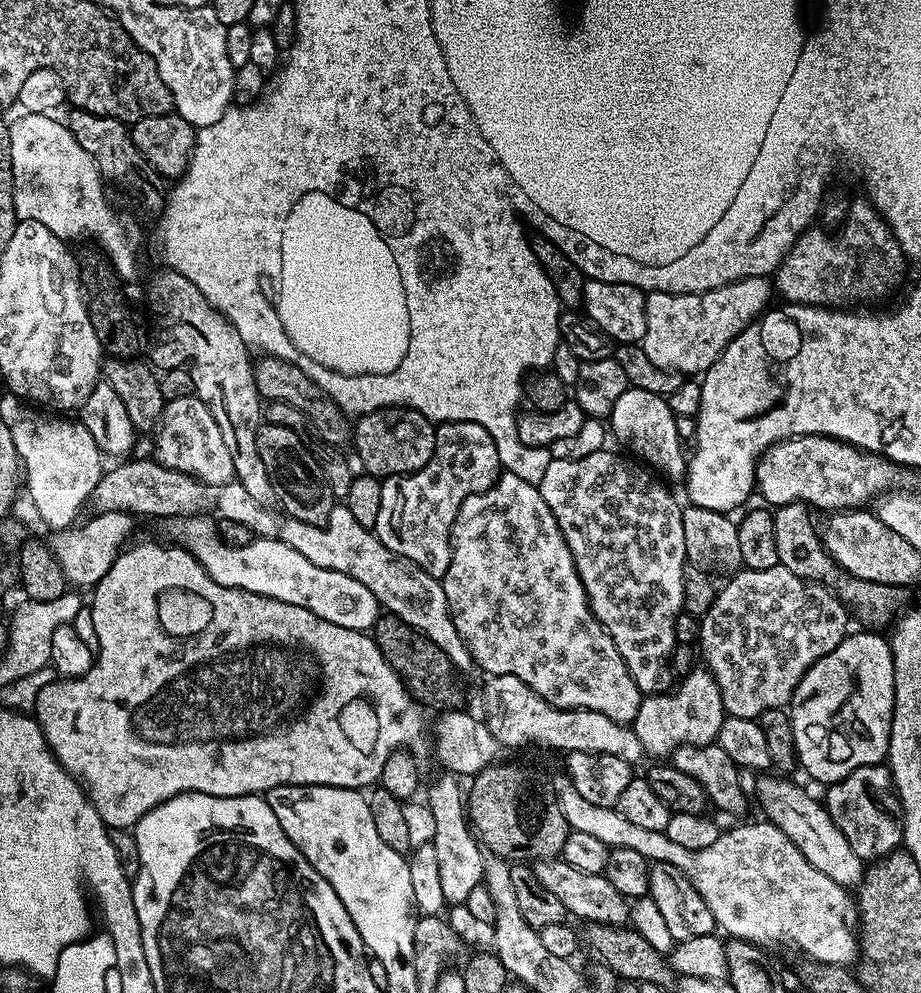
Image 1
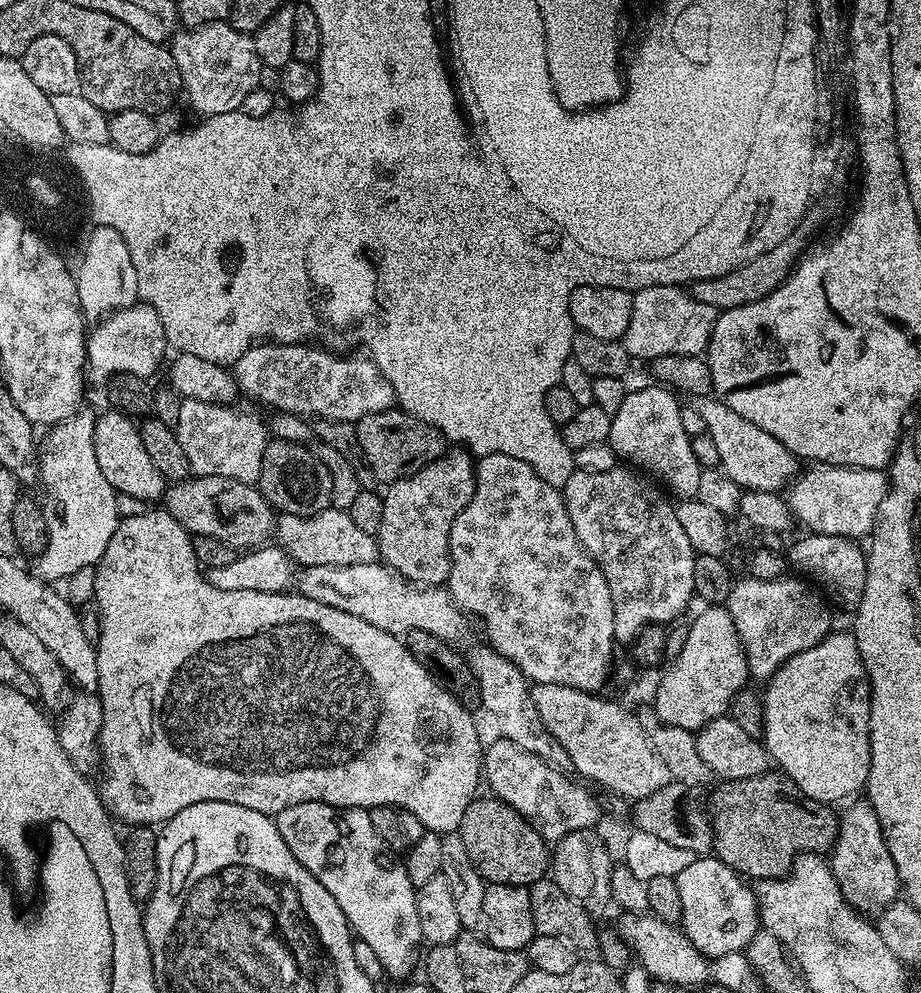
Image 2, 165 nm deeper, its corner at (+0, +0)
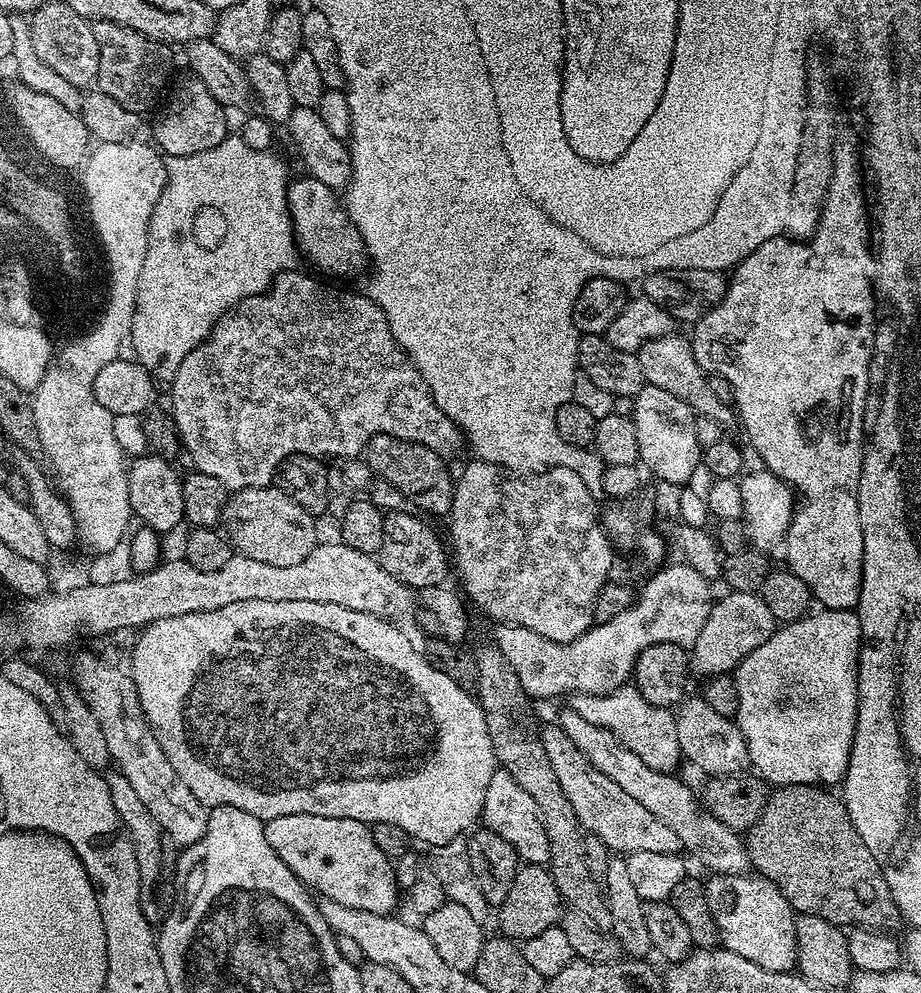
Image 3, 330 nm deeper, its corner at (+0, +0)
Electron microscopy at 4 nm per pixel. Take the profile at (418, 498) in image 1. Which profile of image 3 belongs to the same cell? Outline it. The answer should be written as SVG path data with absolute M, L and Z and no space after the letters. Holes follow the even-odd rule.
M411 511L393 512L385 515L384 529L382 530L382 546L378 559L382 567L387 570L399 584L404 584L413 590L431 590L445 583L450 570L450 556L446 551L446 544L440 541L440 536L427 524L427 519ZM424 519L424 520L419 520ZM444 548L445 552L444 553ZM448 555L448 556L447 556ZM449 562L449 564L448 564Z

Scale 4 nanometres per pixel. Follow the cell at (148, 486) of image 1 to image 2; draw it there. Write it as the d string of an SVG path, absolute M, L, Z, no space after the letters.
M194 476L173 483L164 495L165 511L191 535L218 538L237 550L263 545L275 529L275 511L255 485L221 476Z

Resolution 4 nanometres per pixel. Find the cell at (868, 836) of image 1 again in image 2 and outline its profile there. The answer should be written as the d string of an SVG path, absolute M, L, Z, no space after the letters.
M867 802L849 803L844 816L839 817L840 832L830 853L830 867L846 902L864 914L879 914L887 904L893 904L901 895L902 885L898 866L890 858L884 828L878 822L878 814Z

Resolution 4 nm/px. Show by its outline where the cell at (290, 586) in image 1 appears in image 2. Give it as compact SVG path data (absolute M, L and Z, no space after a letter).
M380 562L354 566L307 566L301 572L304 572L298 576L301 596L314 598L314 602L322 602L322 606L334 606L334 610L346 610L346 614L354 614L354 618L378 626L378 630L386 630L398 637L410 630L426 630L426 634L434 634L434 638L442 638L453 646L468 636L469 617L453 604L447 587L406 582L403 576Z

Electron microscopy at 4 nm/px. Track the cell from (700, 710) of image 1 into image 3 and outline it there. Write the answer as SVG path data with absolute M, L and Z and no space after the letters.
M729 591L713 603L710 614L706 618L706 626L702 626L702 634L698 634L698 642L690 649L690 664L701 672L701 677L723 676L735 673L736 667L766 638L770 638L778 627L774 614L766 606L760 595L754 592Z

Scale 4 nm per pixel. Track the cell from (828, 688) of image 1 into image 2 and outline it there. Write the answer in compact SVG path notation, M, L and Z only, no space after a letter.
M833 630L828 633L826 639L818 642L818 646L810 646L810 650L802 650L802 654L791 656L763 685L762 699L764 701L764 734L762 737L764 749L768 751L771 763L784 775L790 777L798 786L798 790L802 790L802 794L832 806L835 805L835 800L845 799L844 801L847 801L852 798L847 798L847 796L854 795L859 788L861 791L867 785L870 774L870 734L872 733L870 730L870 689L864 671L864 663L856 645L856 637L851 631Z

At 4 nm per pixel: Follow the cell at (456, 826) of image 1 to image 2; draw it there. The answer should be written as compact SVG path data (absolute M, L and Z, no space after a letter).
M165 510L159 512L140 512L137 516L125 515L114 530L114 538L110 538L110 546L102 554L96 569L96 594L94 605L100 611L100 640L95 641L96 657L98 658L98 699L102 710L102 726L100 727L99 751L102 753L102 768L108 771L108 777L98 784L100 801L108 810L108 815L117 821L125 820L128 826L160 826L164 821L174 818L178 810L186 810L186 806L194 806L194 802L230 802L234 806L246 806L246 810L258 810L258 814L266 814L275 818L286 806L298 806L298 802L322 802L335 808L362 808L371 810L378 806L395 808L412 812L418 822L429 832L447 834L455 832L462 822L462 814L466 814L466 806L477 799L476 787L482 784L482 743L480 732L472 721L473 713L456 701L444 685L436 677L431 676L422 665L410 654L401 637L390 634L386 630L378 630L378 626L370 626L370 622L362 622L362 618L354 618L354 614L346 614L346 610L334 610L334 606L322 606L322 602L314 602L314 598L301 596L299 591L263 592L262 590L218 590L207 580L200 563L194 558L192 536Z

